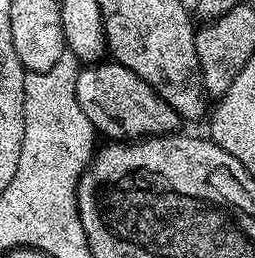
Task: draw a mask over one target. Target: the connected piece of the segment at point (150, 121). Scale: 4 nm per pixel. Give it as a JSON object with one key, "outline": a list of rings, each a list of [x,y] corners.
{"outline":[[[113,60],[86,64],[79,69],[76,76],[76,100],[80,100],[80,108],[84,108],[84,116],[92,120],[95,131],[99,135],[107,134],[105,137],[110,140],[152,138],[156,134],[169,134],[179,129],[178,113],[152,86],[140,80],[136,72]]]}

